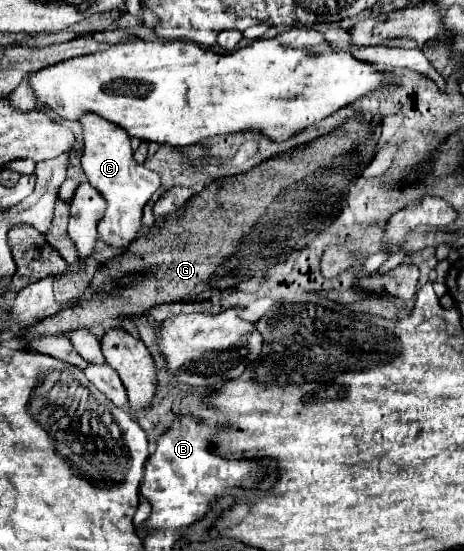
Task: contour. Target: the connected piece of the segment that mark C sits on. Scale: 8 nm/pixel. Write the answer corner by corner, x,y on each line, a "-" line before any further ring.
84,114
80,124
84,130
82,170
88,178
88,182
108,202
106,214
98,224
100,240
110,246
124,248
138,236
142,210
144,210
146,202
150,200
150,196
160,188
160,178
152,170
148,170
146,166
142,166
134,160
130,138
128,138
128,134
124,134
124,130
120,130
120,126
104,120
96,114

